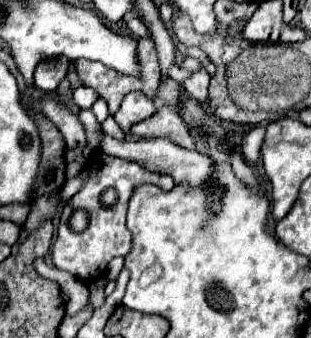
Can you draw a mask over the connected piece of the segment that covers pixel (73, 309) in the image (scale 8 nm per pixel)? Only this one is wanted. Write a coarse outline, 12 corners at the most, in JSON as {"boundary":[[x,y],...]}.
{"boundary":[[36,259],[36,271],[54,279],[70,301],[66,315],[82,309],[88,287],[74,275]]}

